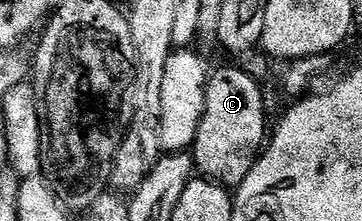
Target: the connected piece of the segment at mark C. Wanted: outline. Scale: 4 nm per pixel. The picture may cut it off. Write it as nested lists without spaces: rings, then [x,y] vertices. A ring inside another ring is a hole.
[[[240,65],[220,67],[217,71],[215,68],[208,77],[202,125],[198,125],[198,137],[192,143],[190,154],[201,176],[229,189],[238,188],[246,181],[266,146],[268,115],[264,112],[264,91],[256,83],[259,83],[257,76]]]

